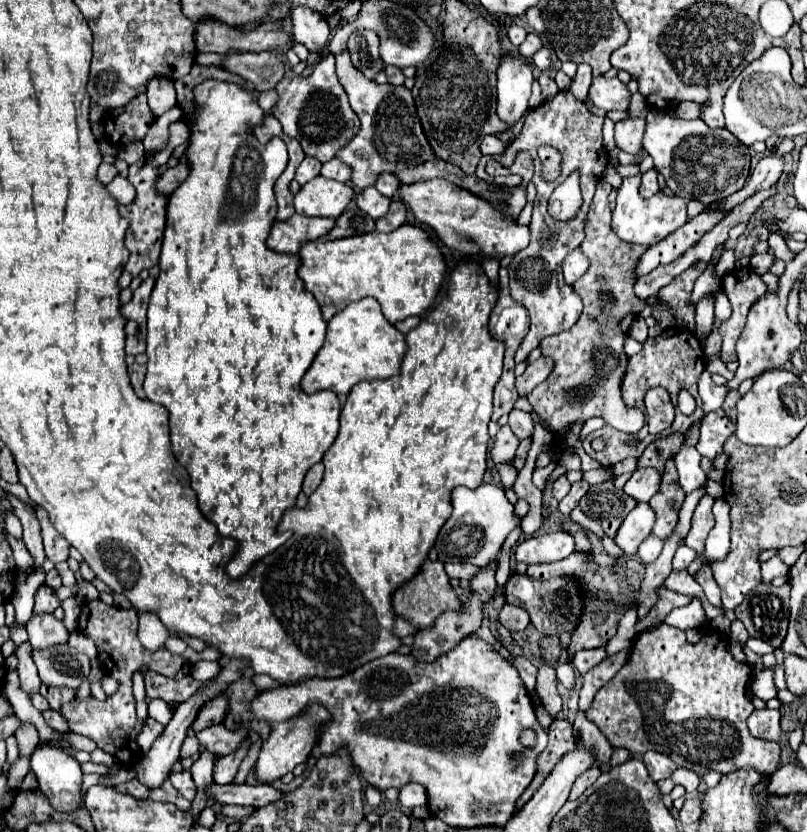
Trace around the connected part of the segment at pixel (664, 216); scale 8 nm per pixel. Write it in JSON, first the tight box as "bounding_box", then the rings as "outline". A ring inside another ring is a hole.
{"bounding_box":[612,176,686,248],"outline":[[[640,176],[634,178],[624,178],[622,186],[618,188],[618,198],[616,198],[616,208],[612,212],[612,230],[630,244],[640,244],[646,248],[656,246],[656,242],[662,242],[668,234],[684,226],[686,218],[686,200],[678,196],[668,196],[658,192],[652,198],[642,198],[638,194],[640,186]]]}

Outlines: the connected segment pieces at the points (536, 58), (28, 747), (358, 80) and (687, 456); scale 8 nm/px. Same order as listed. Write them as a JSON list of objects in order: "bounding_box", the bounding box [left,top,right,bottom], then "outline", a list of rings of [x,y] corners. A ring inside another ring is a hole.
[{"bounding_box":[532,48,550,70],"outline":[[[542,48],[540,52],[536,52],[536,54],[532,56],[532,62],[534,62],[536,68],[546,70],[546,68],[550,66],[550,50],[548,50],[548,48]]]},{"bounding_box":[14,722,40,756],"outline":[[[30,722],[22,724],[22,726],[16,730],[16,734],[14,734],[14,736],[18,738],[20,756],[30,756],[30,754],[32,754],[32,750],[34,750],[34,748],[38,746],[38,742],[40,742],[36,726],[34,726],[34,724],[30,724]]]},{"bounding_box":[336,50,436,190],"outline":[[[346,50],[336,54],[336,74],[340,84],[344,86],[344,92],[348,94],[352,110],[360,118],[360,132],[338,154],[338,158],[352,168],[350,182],[356,190],[374,186],[380,172],[396,174],[404,168],[418,166],[426,160],[436,158],[416,116],[416,106],[410,90],[406,90],[404,86],[376,84],[374,80],[364,78],[364,74],[360,74],[360,70],[352,66],[350,54]]]},{"bounding_box":[674,444,706,494],"outline":[[[684,444],[674,458],[678,470],[678,482],[686,494],[700,488],[706,482],[706,472],[700,468],[700,460],[702,456],[692,446],[684,446]]]}]

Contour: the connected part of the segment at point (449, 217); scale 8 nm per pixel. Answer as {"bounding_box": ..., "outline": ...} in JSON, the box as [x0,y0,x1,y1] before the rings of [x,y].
{"bounding_box":[398,180,530,258],"outline":[[[424,180],[400,186],[398,198],[408,204],[418,222],[426,224],[436,232],[440,242],[462,254],[484,254],[504,258],[524,250],[530,242],[530,228],[520,226],[516,220],[510,220],[506,216],[504,206],[492,206],[490,202],[454,186],[448,180]]]}

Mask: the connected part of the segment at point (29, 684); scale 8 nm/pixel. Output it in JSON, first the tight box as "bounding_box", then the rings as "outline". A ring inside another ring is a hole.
{"bounding_box":[16,644,40,692],"outline":[[[22,644],[16,654],[18,654],[18,678],[20,678],[20,688],[24,692],[36,692],[40,688],[40,678],[36,672],[36,666],[32,664],[30,656],[30,644]]]}

